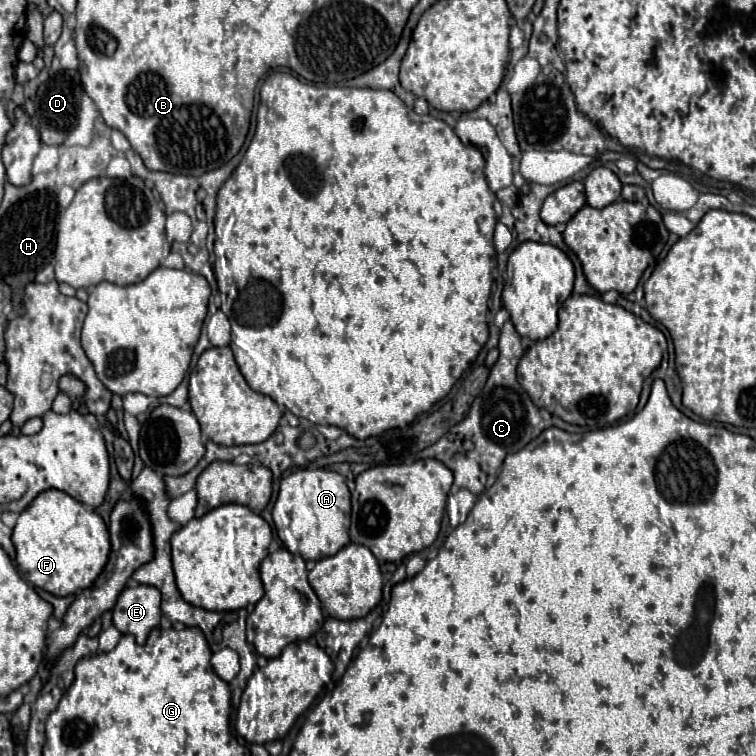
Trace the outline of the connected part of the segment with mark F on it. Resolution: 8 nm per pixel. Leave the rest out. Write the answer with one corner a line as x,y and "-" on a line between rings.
58,489
42,491
12,529
16,563
22,579
54,595
72,595
94,583
110,553
110,535
98,513

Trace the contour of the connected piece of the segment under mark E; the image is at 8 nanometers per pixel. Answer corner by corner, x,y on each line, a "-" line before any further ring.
152,585
124,589
112,609
114,627
120,633
136,637
138,645
146,643
148,633
160,623
160,593

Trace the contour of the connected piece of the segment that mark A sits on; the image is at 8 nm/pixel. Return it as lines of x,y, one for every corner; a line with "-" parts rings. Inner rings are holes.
300,469
286,475
280,483
272,517
276,533
290,553
306,561
332,557
350,541
350,491
346,479
328,469

